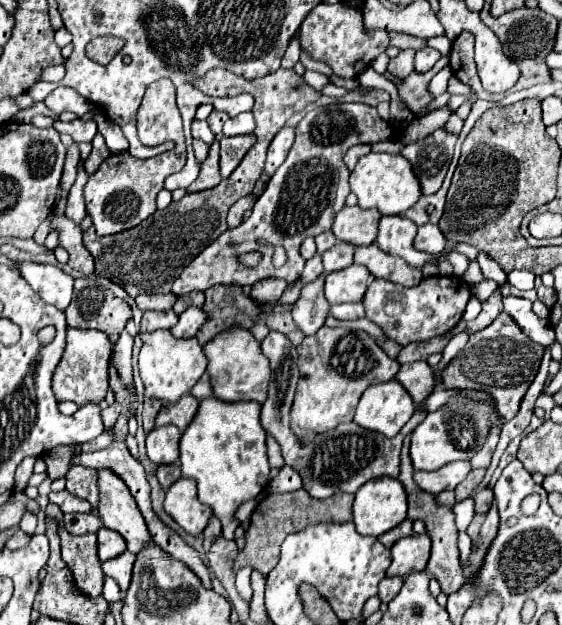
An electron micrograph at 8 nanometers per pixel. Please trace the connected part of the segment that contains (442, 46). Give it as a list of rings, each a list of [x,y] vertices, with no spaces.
[[[441,35],[429,38],[427,40],[427,45],[440,51],[442,56],[449,56],[450,49],[452,47],[452,41],[448,39],[446,35]]]

